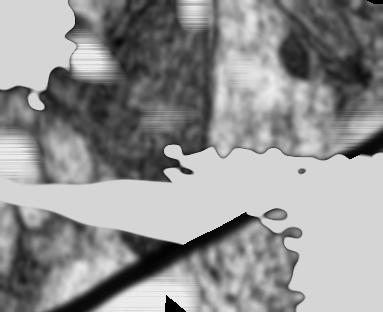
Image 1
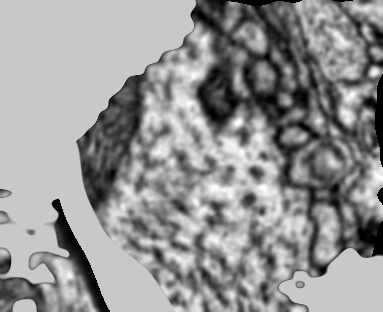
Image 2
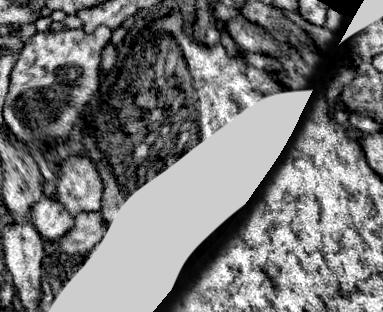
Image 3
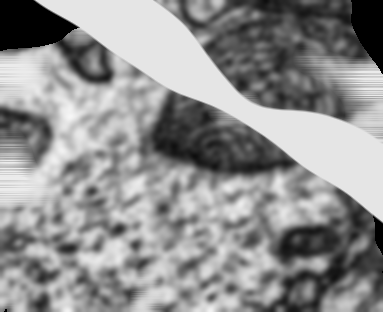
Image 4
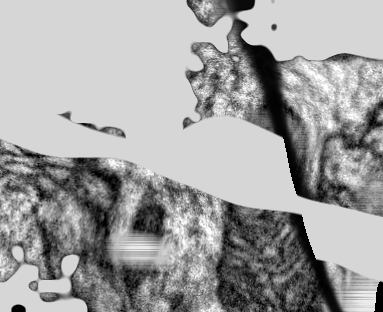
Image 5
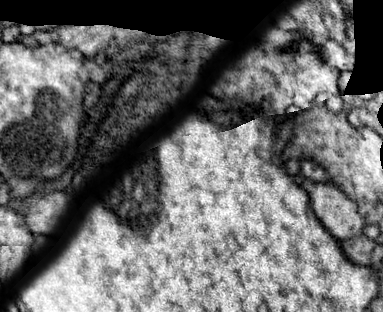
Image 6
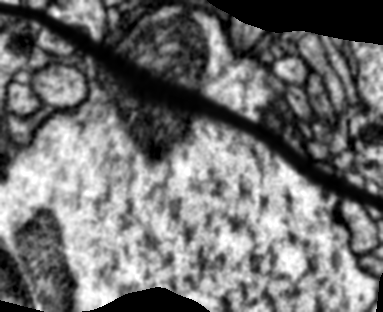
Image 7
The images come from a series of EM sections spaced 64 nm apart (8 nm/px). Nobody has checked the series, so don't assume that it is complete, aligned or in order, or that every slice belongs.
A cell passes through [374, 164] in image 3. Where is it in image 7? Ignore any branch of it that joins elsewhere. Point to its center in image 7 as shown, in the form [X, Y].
[352, 214]

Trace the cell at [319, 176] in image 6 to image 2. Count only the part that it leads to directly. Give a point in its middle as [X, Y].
[301, 174]

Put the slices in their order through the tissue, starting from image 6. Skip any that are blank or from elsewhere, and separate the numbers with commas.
6, 3, 1, 7, 2, 4, 5

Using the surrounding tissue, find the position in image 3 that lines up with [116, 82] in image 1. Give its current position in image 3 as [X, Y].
[105, 101]

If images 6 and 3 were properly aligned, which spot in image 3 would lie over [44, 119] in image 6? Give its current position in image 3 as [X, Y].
[63, 86]

